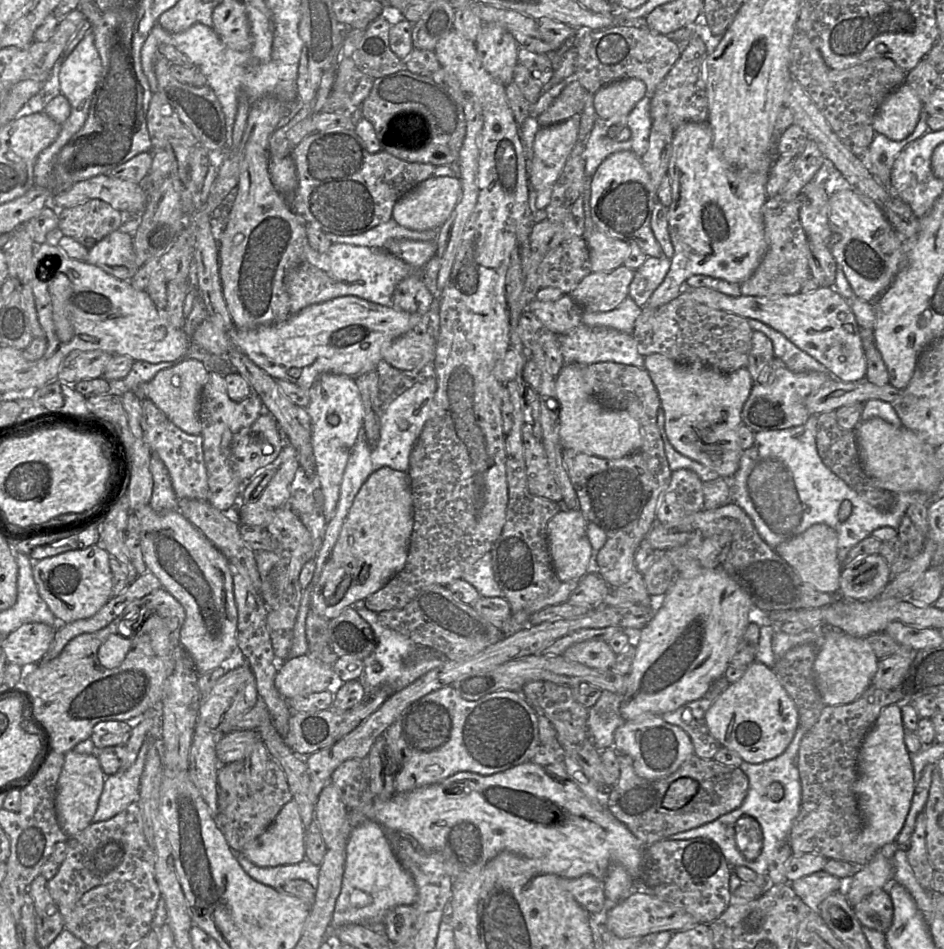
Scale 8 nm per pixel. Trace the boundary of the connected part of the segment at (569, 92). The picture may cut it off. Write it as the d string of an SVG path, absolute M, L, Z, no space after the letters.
M574 75L554 102L536 117L540 127L544 128L580 114L587 94Z

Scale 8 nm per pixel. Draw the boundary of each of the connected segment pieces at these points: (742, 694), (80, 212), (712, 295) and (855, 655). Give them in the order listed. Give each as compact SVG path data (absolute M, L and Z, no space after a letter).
M754 661L747 667L744 675L731 683L708 709L705 720L711 735L723 748L738 753L744 762L759 764L778 757L788 748L798 727L799 713L774 669Z
M99 199L58 211L61 233L89 250L125 223L124 213Z
M707 287L684 291L689 291L695 301L713 309L767 324L822 363L835 380L854 382L866 376L867 361L855 315L848 301L833 287L820 287L810 293L798 292L778 297L735 297Z
M837 628L823 629L825 636L814 662L817 689L826 705L849 704L871 686L880 660L876 657L866 637L855 637Z

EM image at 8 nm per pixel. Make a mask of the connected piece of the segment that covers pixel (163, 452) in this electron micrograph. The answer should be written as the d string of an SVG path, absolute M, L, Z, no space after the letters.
M141 399L141 426L144 441L152 454L156 454L166 466L177 498L208 501L209 485L202 436L191 435L178 428L149 399Z

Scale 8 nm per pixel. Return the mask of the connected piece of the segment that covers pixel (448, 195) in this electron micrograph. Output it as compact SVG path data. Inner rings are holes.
M432 176L402 196L394 205L392 220L414 231L439 229L450 217L461 196L458 177Z

